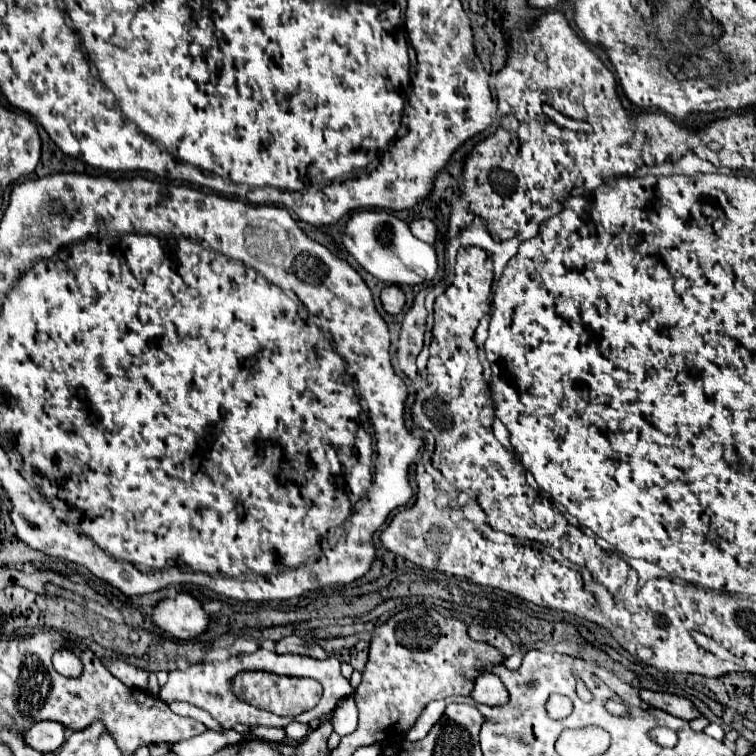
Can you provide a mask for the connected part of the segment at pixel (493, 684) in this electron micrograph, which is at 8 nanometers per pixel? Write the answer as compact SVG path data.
M481 675L475 683L471 697L481 705L505 705L509 701L509 691L497 675Z

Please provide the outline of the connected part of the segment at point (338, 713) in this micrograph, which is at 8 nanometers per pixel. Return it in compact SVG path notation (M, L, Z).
M341 699L333 711L333 731L343 735L349 735L357 727L357 705L353 699Z

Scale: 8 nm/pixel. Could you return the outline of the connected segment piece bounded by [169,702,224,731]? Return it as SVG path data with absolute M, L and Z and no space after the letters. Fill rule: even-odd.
M174 702L169 705L171 710L183 717L193 718L199 720L209 729L215 729L215 731L223 731L224 729L213 719L206 711L186 702Z

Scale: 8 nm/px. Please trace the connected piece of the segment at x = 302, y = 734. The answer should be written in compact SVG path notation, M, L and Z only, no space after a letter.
M289 723L289 725L285 727L285 737L287 737L287 741L291 741L291 743L299 743L301 739L307 737L307 733L309 733L309 725Z

